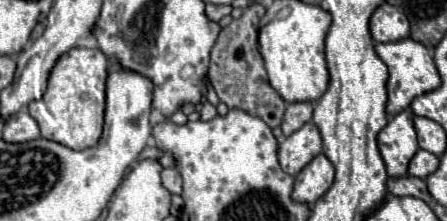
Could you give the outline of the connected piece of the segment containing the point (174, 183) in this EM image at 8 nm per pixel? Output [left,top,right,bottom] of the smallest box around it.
[160,167,182,195]

